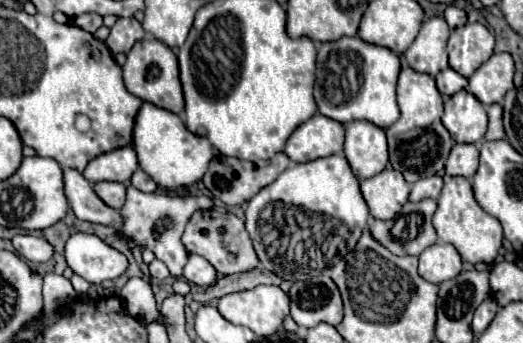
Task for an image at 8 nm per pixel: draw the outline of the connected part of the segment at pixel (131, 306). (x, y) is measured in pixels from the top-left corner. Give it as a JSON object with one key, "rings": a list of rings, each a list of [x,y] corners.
{"rings":[[[140,277],[130,279],[120,289],[118,295],[124,301],[124,305],[128,305],[128,311],[134,317],[140,317],[140,321],[148,323],[148,321],[152,321],[152,317],[160,317],[160,313],[156,309],[156,299],[154,299],[152,287],[144,279],[140,279]]]}

